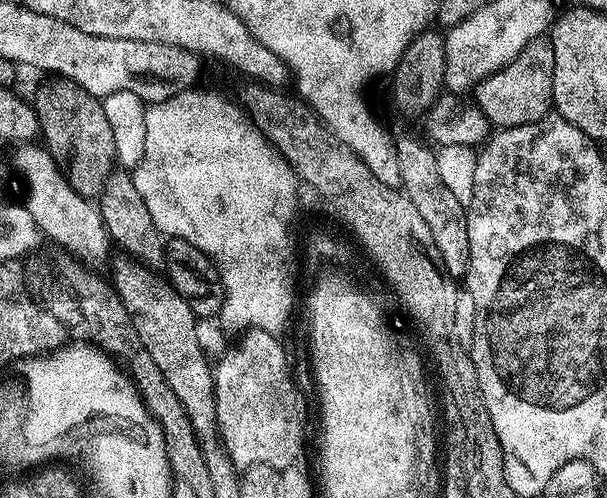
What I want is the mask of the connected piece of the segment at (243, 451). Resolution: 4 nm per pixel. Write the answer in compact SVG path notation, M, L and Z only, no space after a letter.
M249 328L237 340L240 341L233 348L226 349L224 357L214 364L220 440L237 470L259 464L278 469L293 467L306 448L301 443L301 425L306 420L306 413L296 409L295 393L292 393L291 387L294 376L288 373L288 356L276 341L279 339L261 328Z

